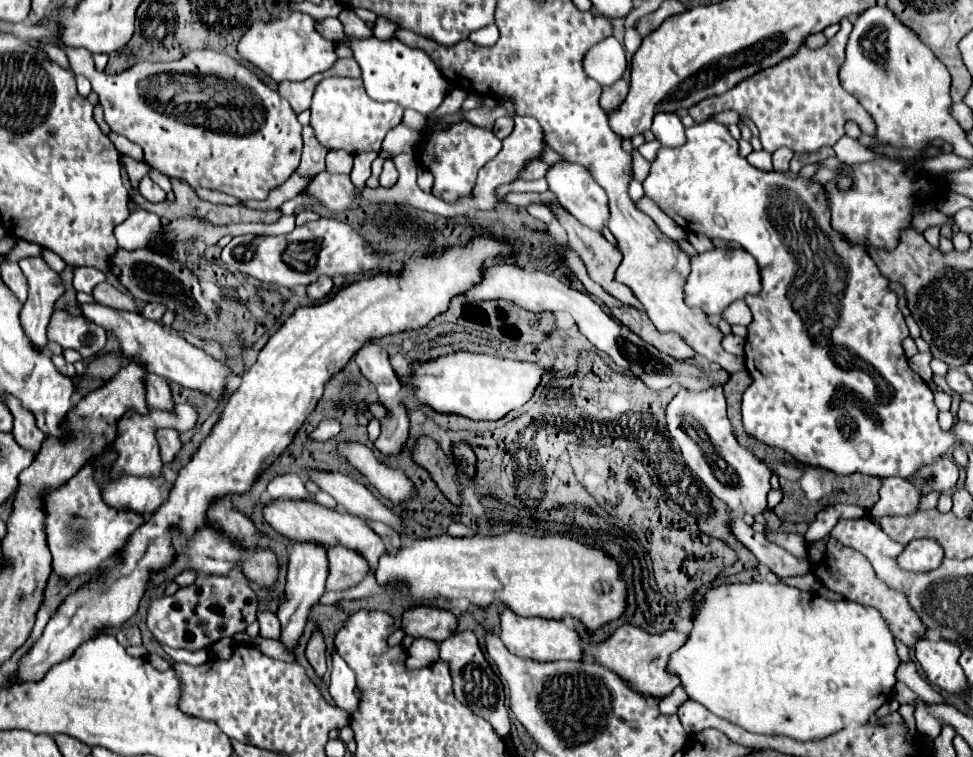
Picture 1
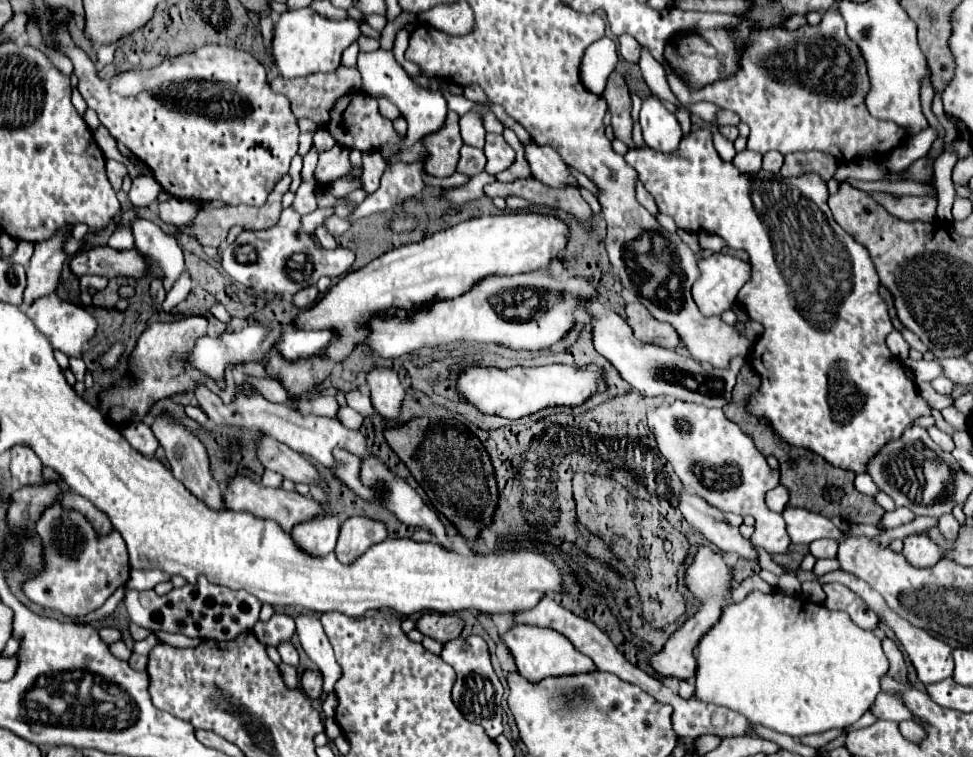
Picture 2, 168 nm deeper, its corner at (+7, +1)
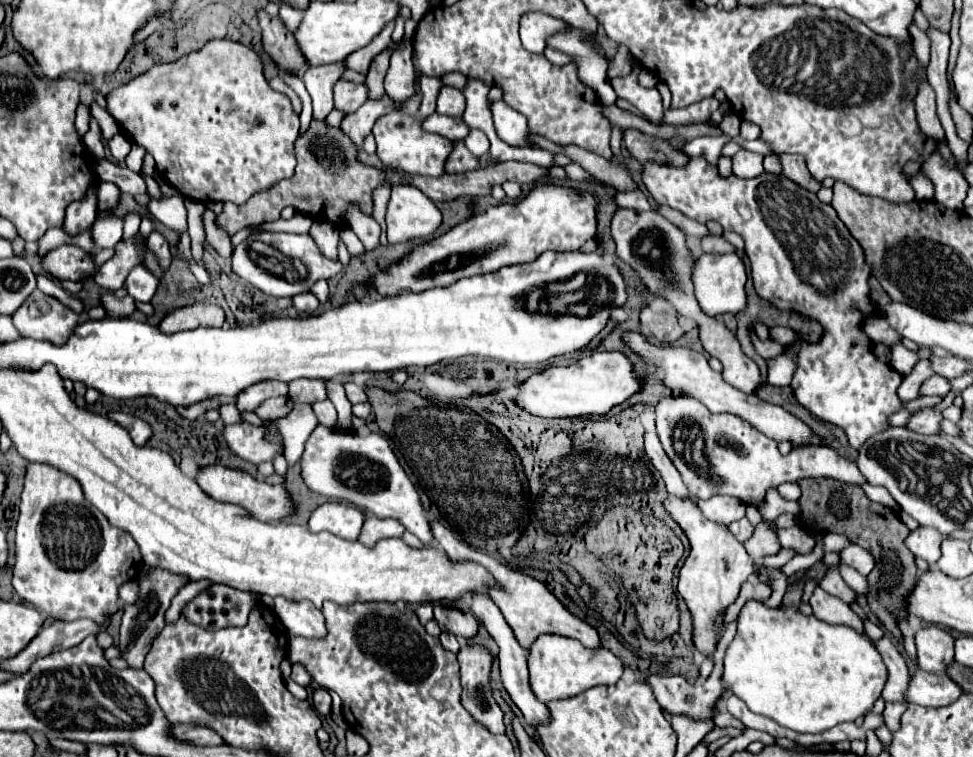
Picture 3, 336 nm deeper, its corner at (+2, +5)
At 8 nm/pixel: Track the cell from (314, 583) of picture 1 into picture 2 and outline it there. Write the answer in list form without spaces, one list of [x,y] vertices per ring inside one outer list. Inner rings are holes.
[[[331,515],[301,523],[291,531],[297,547],[311,557],[329,555],[335,549],[337,533],[339,533],[339,521]]]

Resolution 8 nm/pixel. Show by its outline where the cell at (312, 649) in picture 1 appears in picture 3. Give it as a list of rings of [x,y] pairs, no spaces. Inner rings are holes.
[[[316,689],[314,695],[312,695],[312,701],[314,701],[314,707],[320,715],[328,717],[330,711],[332,711],[332,699],[330,699],[330,693],[324,691],[324,689]]]

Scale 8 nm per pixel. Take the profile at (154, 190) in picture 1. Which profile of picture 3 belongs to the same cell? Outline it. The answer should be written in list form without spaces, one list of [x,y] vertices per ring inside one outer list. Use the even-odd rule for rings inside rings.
[[[106,159],[96,163],[96,177],[100,177],[100,181],[114,183],[122,193],[130,193],[130,195],[146,193],[146,183],[140,173],[134,173],[122,165],[108,163]]]

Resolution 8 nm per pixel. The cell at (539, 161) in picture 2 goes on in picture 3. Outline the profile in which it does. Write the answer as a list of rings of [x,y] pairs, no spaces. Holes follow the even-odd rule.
[[[488,101],[488,109],[492,111],[494,127],[500,139],[506,143],[518,145],[518,147],[528,147],[528,125],[524,115],[514,111],[508,103],[504,101]]]

